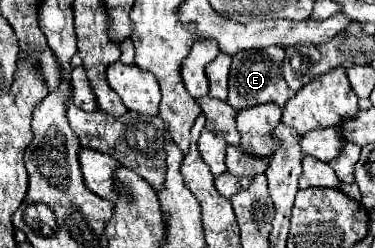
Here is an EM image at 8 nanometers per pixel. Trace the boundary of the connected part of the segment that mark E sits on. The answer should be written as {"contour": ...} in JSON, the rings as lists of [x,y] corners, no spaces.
{"contour":[[[271,45],[261,51],[253,49],[245,53],[235,53],[231,71],[229,71],[229,101],[227,103],[235,107],[237,111],[253,107],[253,105],[261,105],[261,103],[275,103],[283,109],[283,105],[295,95],[283,81],[283,75],[279,71],[283,65],[283,59],[285,59],[285,51],[277,45]]]}

